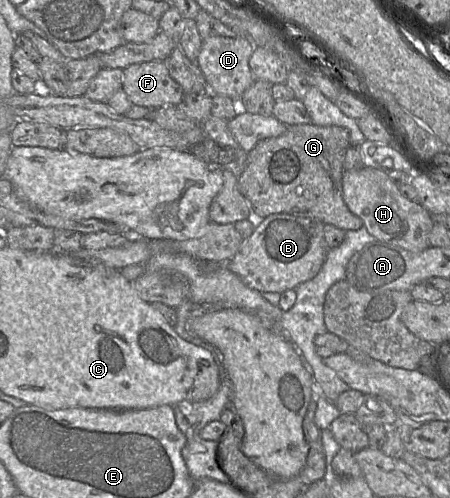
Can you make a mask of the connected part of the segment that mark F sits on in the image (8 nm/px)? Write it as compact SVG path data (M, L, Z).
M164 60L142 62L124 68L121 89L133 105L149 109L176 106L184 96L182 87L172 79Z

